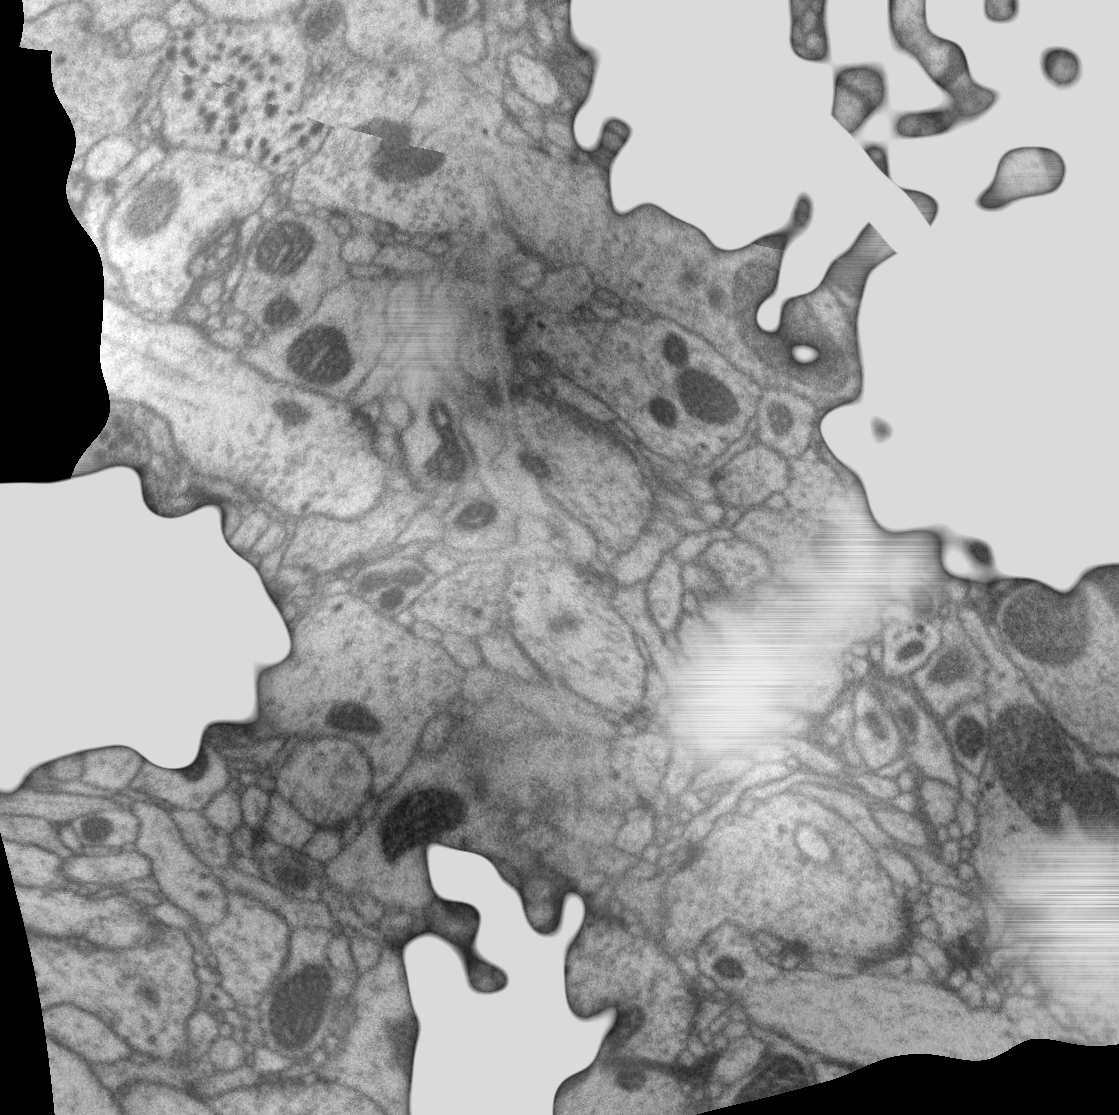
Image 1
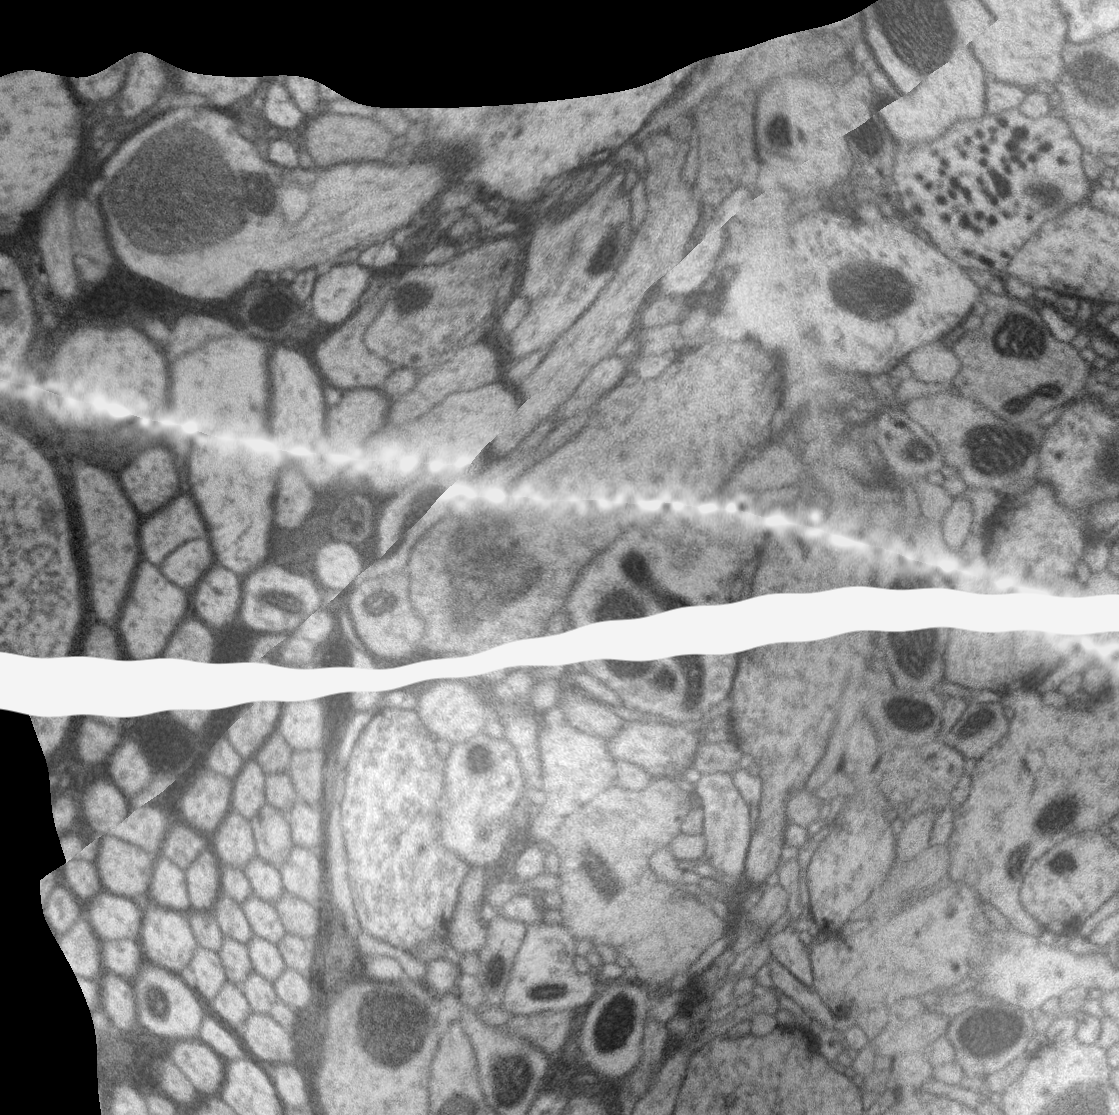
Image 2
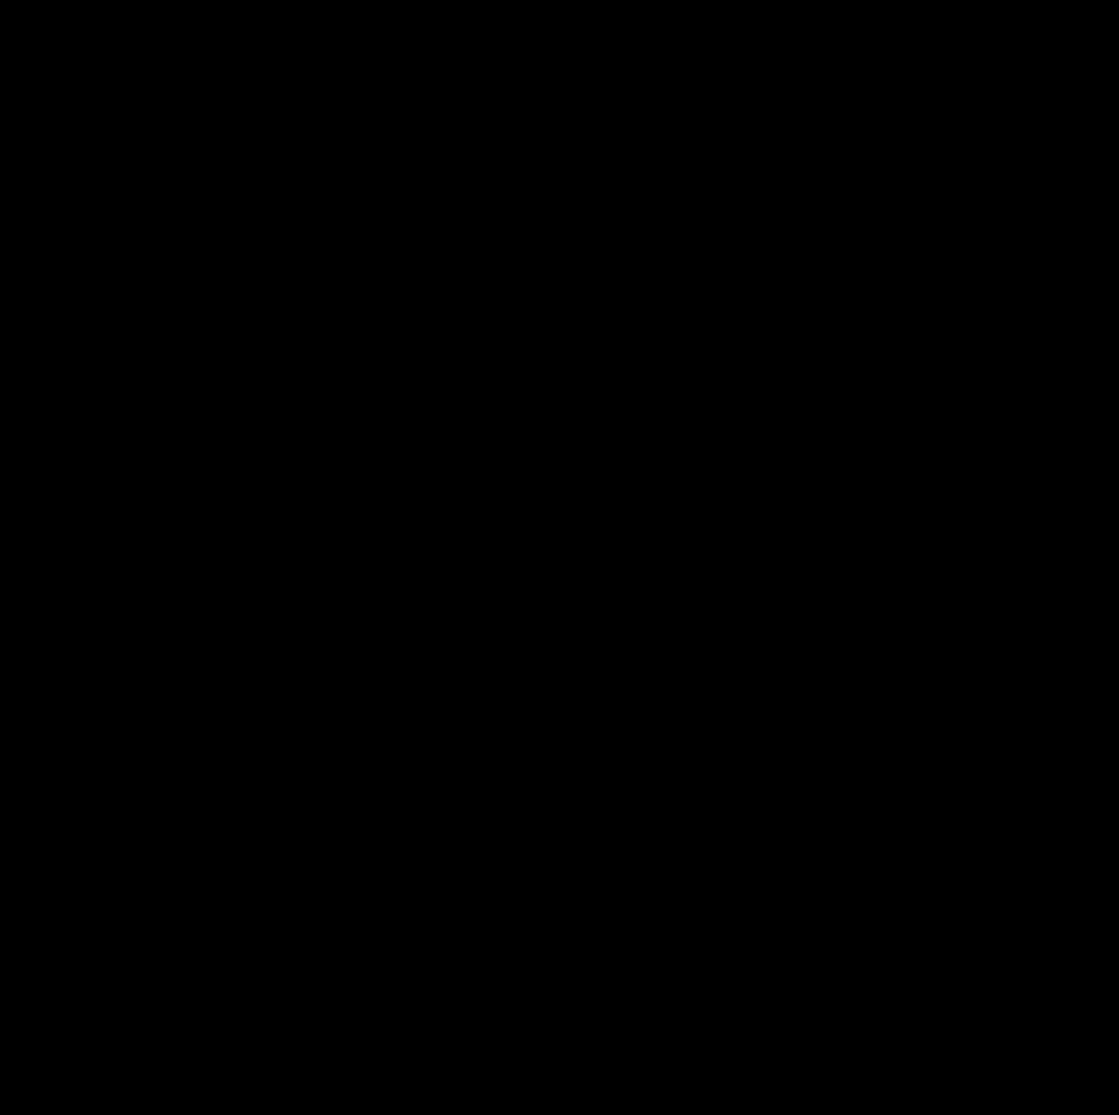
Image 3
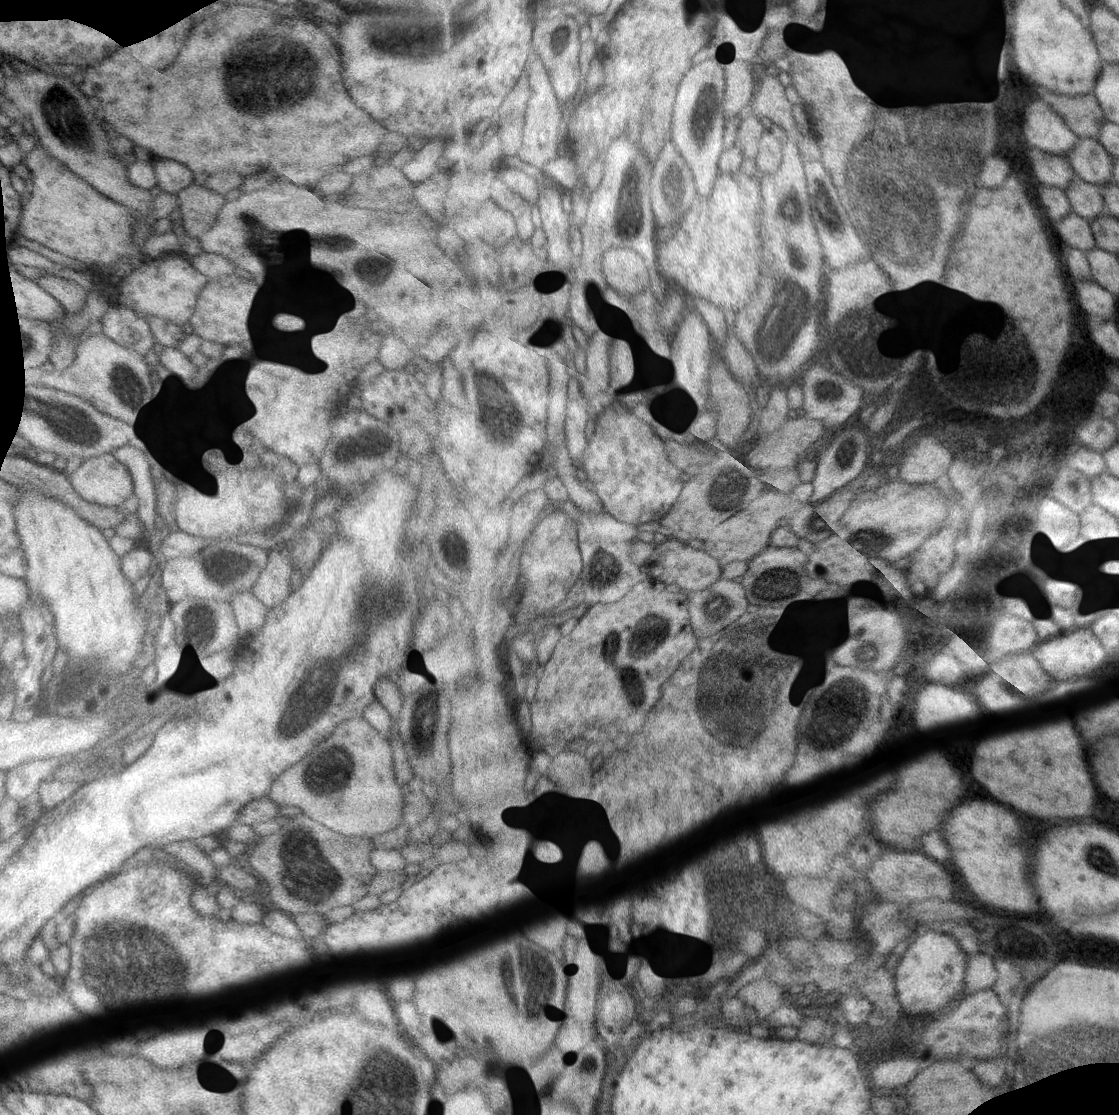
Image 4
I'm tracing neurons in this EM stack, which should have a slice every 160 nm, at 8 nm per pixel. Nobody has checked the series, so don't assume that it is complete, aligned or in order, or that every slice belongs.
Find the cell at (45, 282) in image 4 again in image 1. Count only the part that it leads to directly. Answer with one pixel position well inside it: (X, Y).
(213, 847)

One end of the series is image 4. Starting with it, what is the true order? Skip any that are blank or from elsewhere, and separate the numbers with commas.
4, 1, 2

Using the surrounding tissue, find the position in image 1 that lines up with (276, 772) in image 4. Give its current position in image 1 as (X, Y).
(265, 368)

